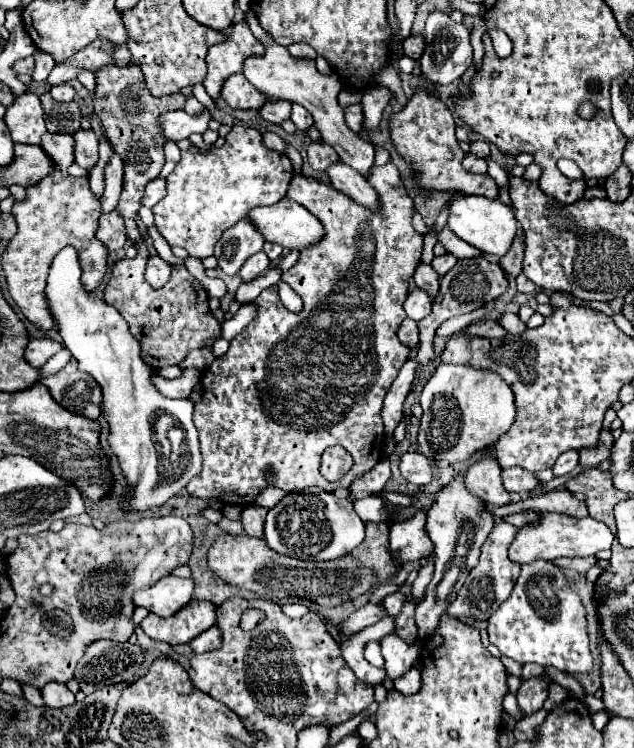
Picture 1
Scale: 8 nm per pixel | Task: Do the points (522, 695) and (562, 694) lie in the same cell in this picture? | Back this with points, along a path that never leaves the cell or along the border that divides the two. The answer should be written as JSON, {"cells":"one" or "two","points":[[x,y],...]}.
{"cells":"two","points":[[543,709],[544,702],[548,698],[549,688],[551,684],[554,682]]}

